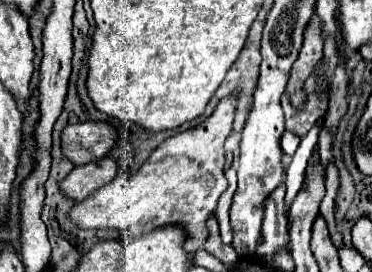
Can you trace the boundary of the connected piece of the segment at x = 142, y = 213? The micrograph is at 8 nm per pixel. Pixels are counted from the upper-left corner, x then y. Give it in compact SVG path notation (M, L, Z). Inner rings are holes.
M237 92L221 98L213 114L201 124L161 142L135 174L129 174L125 180L117 176L93 196L79 202L69 212L69 218L79 228L117 228L129 234L149 232L167 224L183 224L189 232L185 250L189 254L201 250L207 238L205 220L217 208L219 196L227 190L223 144L233 132L235 108Z

